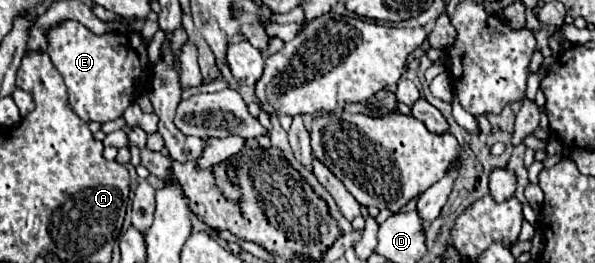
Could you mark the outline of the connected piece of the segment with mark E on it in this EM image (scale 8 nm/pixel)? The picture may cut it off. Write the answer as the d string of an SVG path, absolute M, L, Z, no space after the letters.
M64 22L62 26L50 30L48 34L48 56L56 70L64 76L66 88L68 88L68 100L70 108L84 120L84 122L108 122L114 120L130 106L130 102L136 100L138 90L146 88L146 76L150 72L148 66L148 54L146 54L146 42L138 34L102 34L96 36L90 30L86 30L78 22Z

